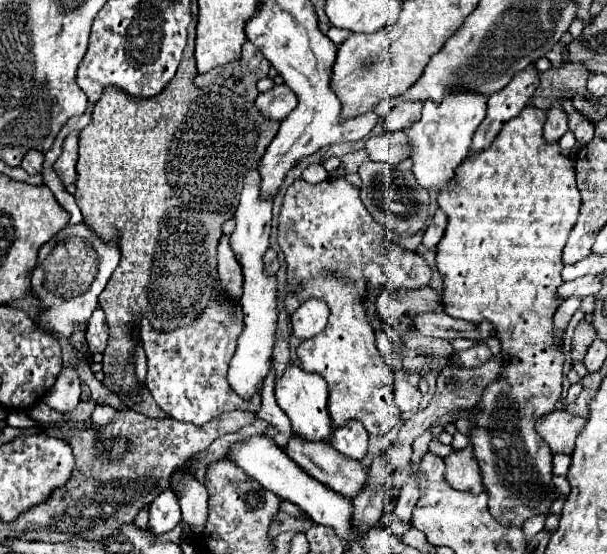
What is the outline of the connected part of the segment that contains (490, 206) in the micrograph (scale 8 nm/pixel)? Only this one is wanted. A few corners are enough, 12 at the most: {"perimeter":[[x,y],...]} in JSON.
{"perimeter":[[527,105],[439,195],[445,311],[511,359],[471,433],[493,517],[553,501],[535,421],[575,159]]}

